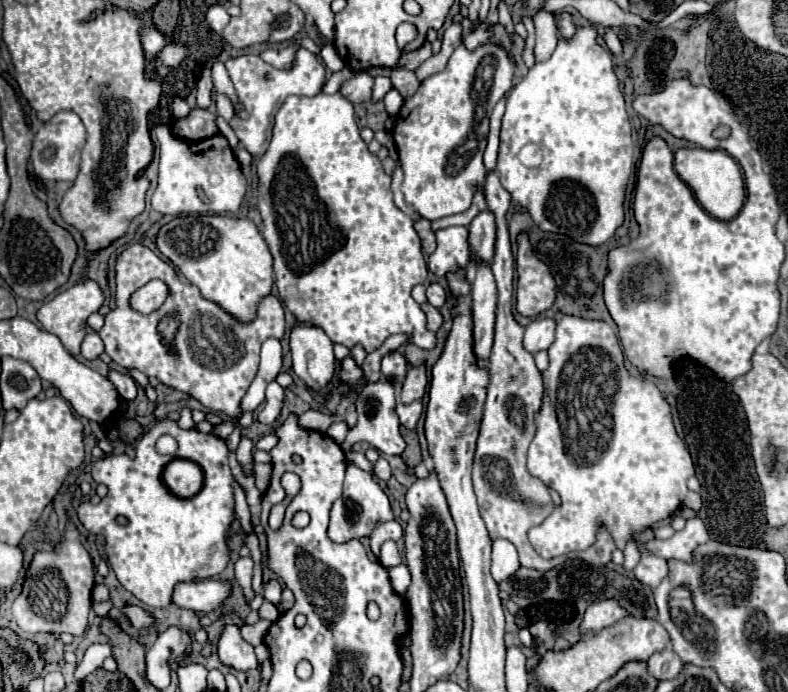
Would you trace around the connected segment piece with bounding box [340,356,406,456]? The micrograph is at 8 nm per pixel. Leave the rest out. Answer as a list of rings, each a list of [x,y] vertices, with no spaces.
[[[350,356],[340,364],[340,376],[342,376],[342,380],[348,386],[360,386],[358,388],[358,400],[356,400],[358,422],[356,422],[354,428],[350,428],[350,432],[348,432],[342,448],[344,450],[350,450],[354,442],[368,442],[368,444],[372,444],[382,454],[400,456],[404,452],[404,448],[406,448],[406,442],[404,442],[400,430],[398,430],[400,422],[398,422],[396,412],[394,412],[394,406],[396,406],[396,390],[390,384],[390,380],[382,378],[380,382],[366,382],[362,378],[360,366],[356,366],[356,362]]]

